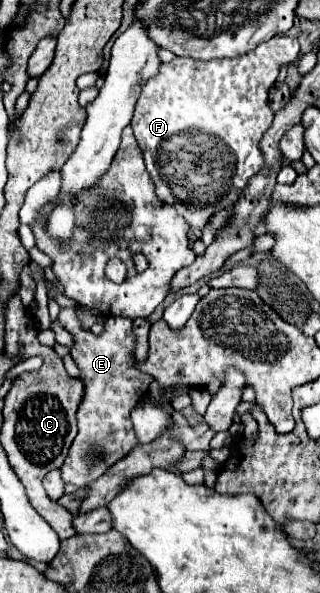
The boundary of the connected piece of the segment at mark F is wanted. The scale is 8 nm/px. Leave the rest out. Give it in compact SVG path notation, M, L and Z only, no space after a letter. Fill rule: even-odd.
M277 35L261 43L251 53L235 59L201 61L191 57L175 57L169 63L161 63L159 73L143 83L131 127L143 151L145 167L155 183L157 199L175 207L189 227L201 231L217 211L231 207L253 173L261 169L263 157L259 151L259 141L273 121L273 111L269 109L269 89L275 85L279 67L295 61L297 55L297 39ZM173 159L179 159L179 171L161 171L161 167Z

